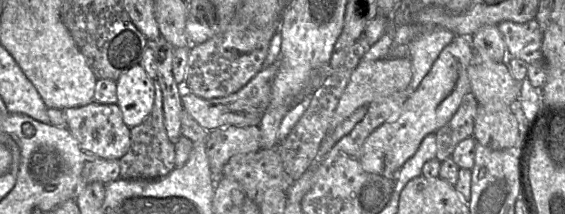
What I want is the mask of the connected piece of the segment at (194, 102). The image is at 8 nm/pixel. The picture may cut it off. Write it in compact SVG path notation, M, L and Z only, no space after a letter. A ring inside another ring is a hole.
M278 62L264 66L240 91L225 97L203 99L181 86L183 109L208 132L228 125L258 126L270 104L272 85L278 72Z

